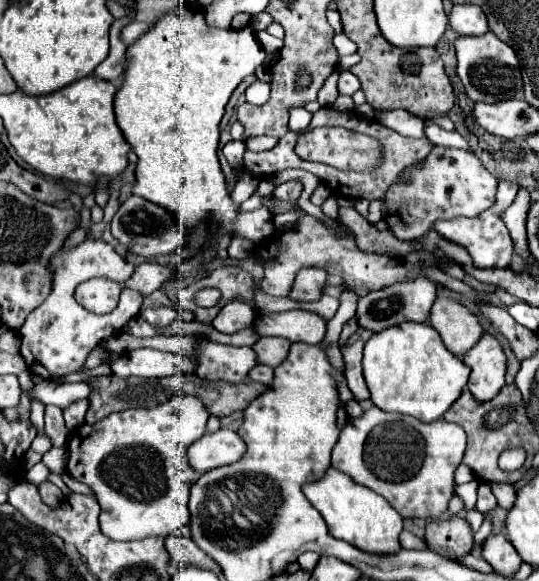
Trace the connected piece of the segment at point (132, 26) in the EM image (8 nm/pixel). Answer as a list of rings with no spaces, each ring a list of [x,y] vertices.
[[[133,21],[133,23],[129,23],[129,25],[123,29],[121,39],[123,39],[123,43],[129,47],[129,45],[133,45],[141,35],[145,35],[149,29],[151,29],[151,25],[141,23],[141,21]]]

